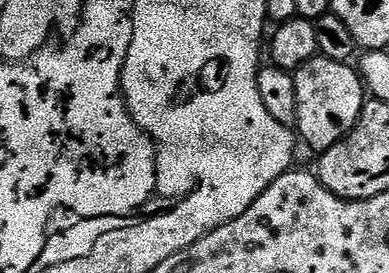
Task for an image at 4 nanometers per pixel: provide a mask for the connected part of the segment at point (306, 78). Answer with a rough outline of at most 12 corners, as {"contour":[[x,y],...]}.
{"contour":[[316,56],[295,70],[298,137],[333,148],[365,105],[358,69]]}

